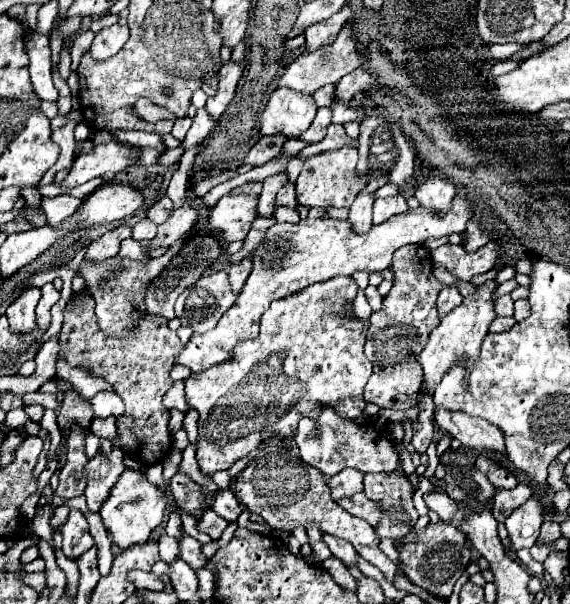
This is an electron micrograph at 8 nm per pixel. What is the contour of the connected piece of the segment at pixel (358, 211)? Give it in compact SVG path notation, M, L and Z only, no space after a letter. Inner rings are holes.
M359 194L349 208L349 222L355 234L365 234L371 230L371 206L373 194Z

